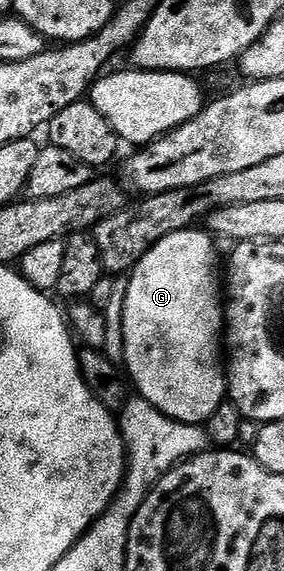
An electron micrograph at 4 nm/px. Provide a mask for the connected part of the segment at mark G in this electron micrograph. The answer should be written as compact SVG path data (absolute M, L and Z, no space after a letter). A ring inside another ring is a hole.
M206 229L178 230L157 243L126 279L127 295L123 298L126 373L142 397L178 422L206 423L228 397L225 366L221 361L221 327L225 314L221 309L221 278L215 275L214 244Z

